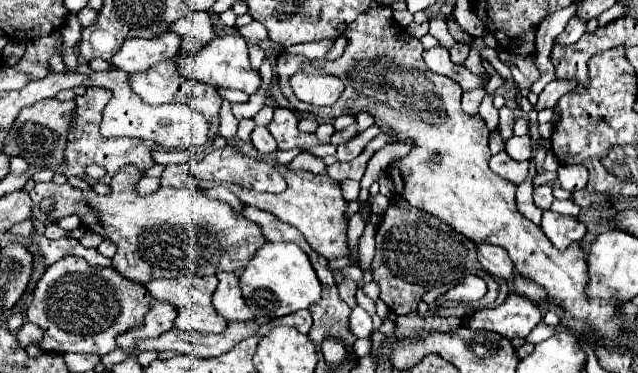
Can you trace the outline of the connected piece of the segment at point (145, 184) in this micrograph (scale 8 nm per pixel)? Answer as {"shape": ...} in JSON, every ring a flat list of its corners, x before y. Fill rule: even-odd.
{"shape":[[142,177,142,179,138,181,136,193,138,193,138,195,150,195,150,193,154,193,154,191,158,191,158,189,160,189,160,179,156,179,156,177]]}

